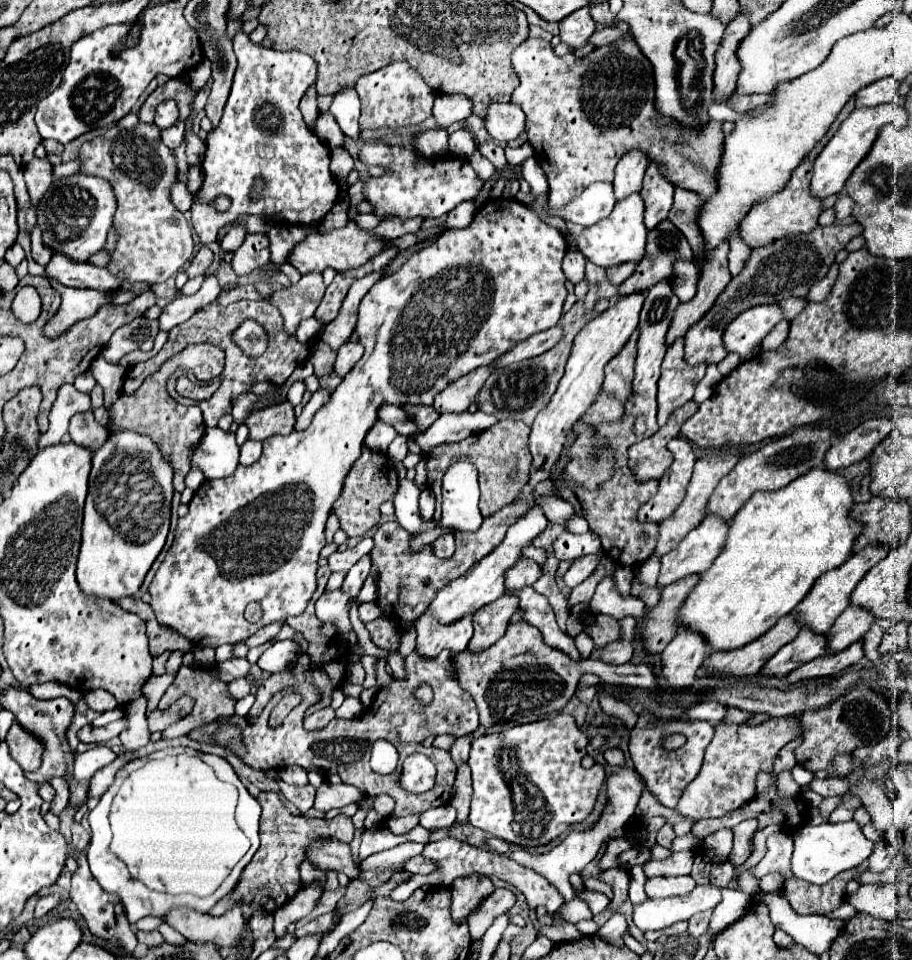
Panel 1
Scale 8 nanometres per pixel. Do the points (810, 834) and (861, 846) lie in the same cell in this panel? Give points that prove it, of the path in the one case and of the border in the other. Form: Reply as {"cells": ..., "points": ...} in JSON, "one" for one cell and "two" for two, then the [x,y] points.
{"cells":"one","points":[[832,838]]}

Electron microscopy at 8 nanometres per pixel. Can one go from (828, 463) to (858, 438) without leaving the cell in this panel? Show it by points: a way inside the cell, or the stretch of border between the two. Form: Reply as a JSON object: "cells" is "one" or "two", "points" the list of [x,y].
{"cells":"one","points":[[834,452]]}

